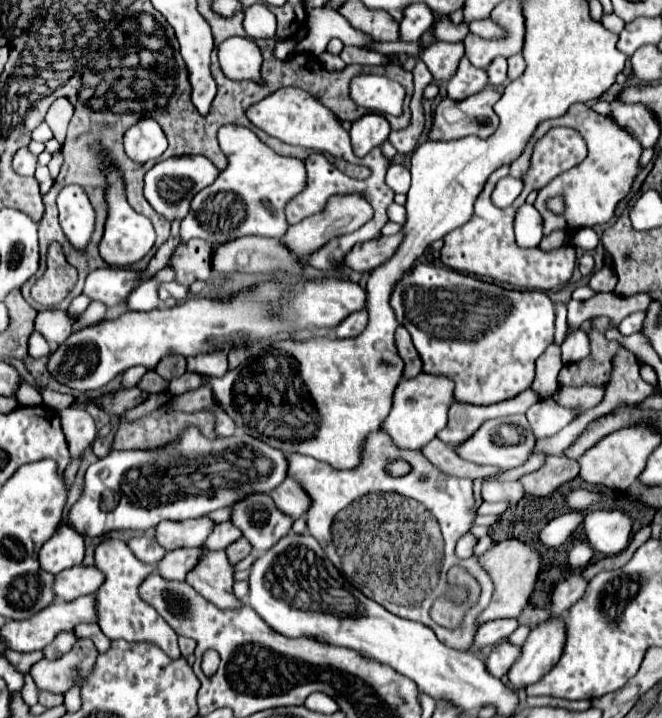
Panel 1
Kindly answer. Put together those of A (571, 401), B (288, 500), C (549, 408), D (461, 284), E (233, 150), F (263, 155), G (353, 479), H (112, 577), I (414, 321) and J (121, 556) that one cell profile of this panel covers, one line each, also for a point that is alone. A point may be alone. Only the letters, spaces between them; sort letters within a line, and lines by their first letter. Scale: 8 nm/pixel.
A
B
C
D I
E F
G
H J

